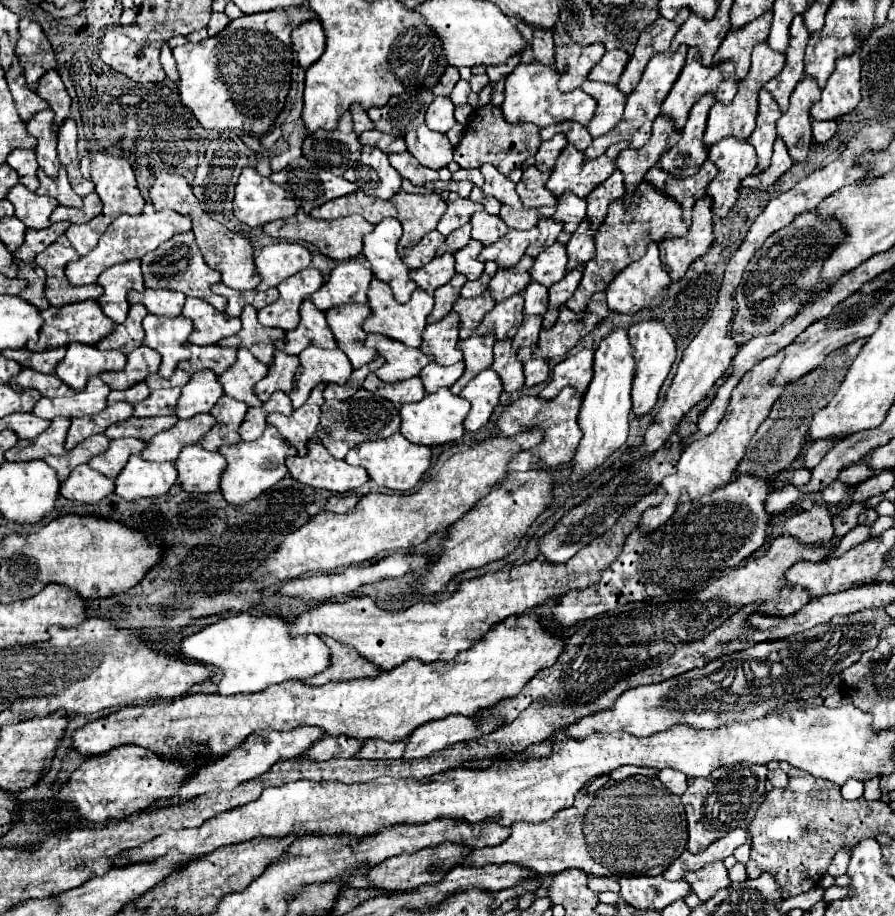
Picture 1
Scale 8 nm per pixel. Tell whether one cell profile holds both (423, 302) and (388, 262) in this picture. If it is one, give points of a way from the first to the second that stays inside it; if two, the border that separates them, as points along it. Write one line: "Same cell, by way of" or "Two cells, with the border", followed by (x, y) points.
Two cells, with the border (375, 277), (390, 286), (394, 298), (399, 303), (408, 302), (412, 292), (417, 287)

